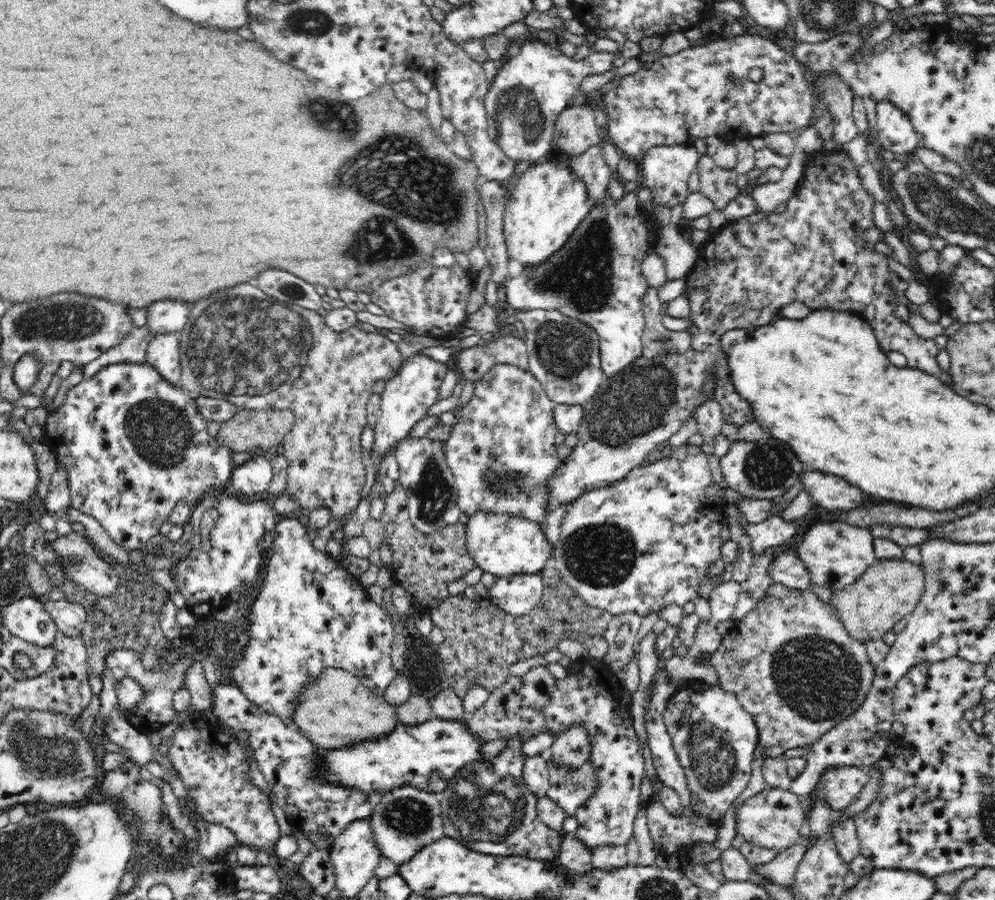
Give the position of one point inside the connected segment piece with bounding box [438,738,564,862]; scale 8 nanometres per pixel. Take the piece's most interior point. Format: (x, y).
(487, 807)

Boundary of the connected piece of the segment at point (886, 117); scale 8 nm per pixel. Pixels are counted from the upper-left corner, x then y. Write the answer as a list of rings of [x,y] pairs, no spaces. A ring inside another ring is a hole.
[[[882,99],[876,103],[876,116],[876,140],[881,151],[907,152],[913,155],[918,137],[904,111]]]

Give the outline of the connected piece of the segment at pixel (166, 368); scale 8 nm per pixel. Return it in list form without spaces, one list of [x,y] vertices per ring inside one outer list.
[[[177,333],[153,335],[146,350],[146,360],[170,385],[178,386],[181,380],[181,342]]]

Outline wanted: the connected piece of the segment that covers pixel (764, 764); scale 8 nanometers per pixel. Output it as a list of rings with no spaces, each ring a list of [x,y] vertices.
[[[812,744],[796,746],[796,748],[784,749],[782,754],[774,757],[765,757],[761,762],[761,773],[767,788],[778,787],[788,789],[791,782],[787,771],[788,759],[799,757],[806,759]]]

